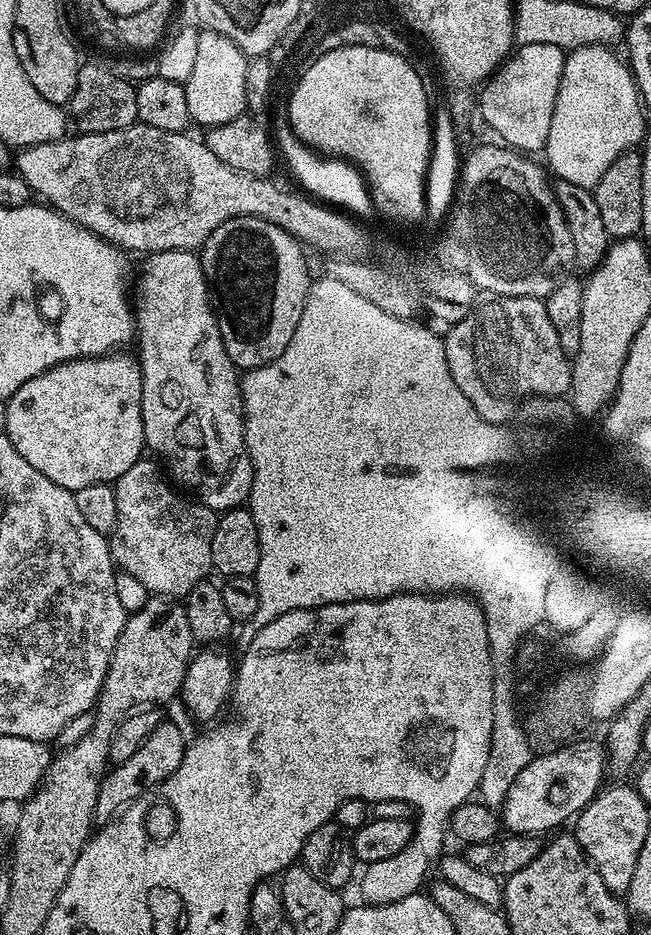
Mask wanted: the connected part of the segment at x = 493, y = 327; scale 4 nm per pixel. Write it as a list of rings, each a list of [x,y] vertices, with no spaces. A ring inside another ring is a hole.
[[[492,294],[447,331],[443,341],[450,374],[486,422],[507,425],[525,401],[532,397],[563,397],[572,387],[570,357],[558,343],[558,330],[550,322],[544,300]]]

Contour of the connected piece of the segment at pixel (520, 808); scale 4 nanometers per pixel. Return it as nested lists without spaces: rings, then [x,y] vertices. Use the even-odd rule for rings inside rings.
[[[576,740],[569,748],[533,755],[522,774],[514,778],[504,803],[498,809],[503,827],[514,836],[539,837],[540,832],[560,830],[564,823],[580,815],[580,811],[596,797],[605,783],[606,748],[596,740]]]

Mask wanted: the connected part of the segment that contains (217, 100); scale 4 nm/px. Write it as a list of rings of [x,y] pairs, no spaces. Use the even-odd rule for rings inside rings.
[[[207,30],[200,32],[198,38],[198,55],[194,58],[194,70],[184,83],[186,90],[186,106],[190,106],[190,114],[195,123],[204,124],[205,129],[217,128],[220,124],[230,122],[234,118],[245,115],[246,102],[246,70],[249,57],[230,38],[217,32]]]

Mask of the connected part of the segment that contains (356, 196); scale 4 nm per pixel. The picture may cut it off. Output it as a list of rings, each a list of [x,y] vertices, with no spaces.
[[[280,100],[280,102],[277,102],[275,101],[272,106],[272,110],[275,110],[273,125],[271,124],[274,142],[279,153],[281,150],[287,168],[296,175],[297,182],[301,184],[299,187],[305,193],[315,197],[317,201],[328,206],[335,206],[353,217],[361,218],[360,216],[368,216],[371,212],[374,212],[372,193],[368,191],[368,185],[364,183],[359,168],[349,164],[348,161],[326,157],[302,143],[294,134],[292,124],[289,122],[287,101]]]

